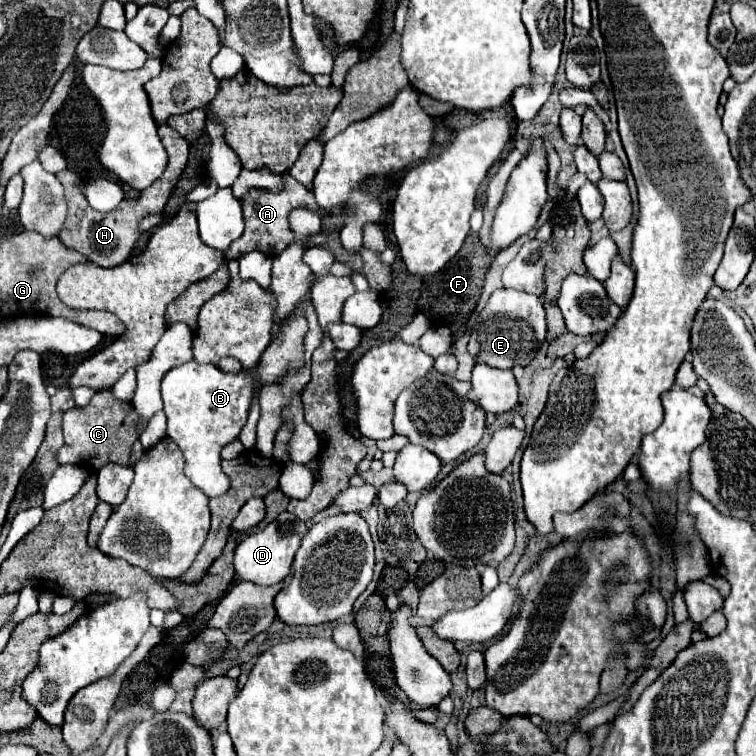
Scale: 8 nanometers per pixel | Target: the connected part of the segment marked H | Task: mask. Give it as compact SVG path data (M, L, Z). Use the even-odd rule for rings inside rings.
M159 124L159 138L161 138L161 142L163 142L163 146L165 146L165 150L169 154L167 170L163 172L163 176L159 180L155 180L147 190L143 190L137 200L123 200L117 206L117 210L113 210L113 212L107 212L107 214L95 212L87 204L85 196L79 190L79 182L81 182L79 174L75 174L71 170L61 170L57 174L59 182L65 188L65 198L67 198L67 208L69 208L67 222L63 224L63 230L57 234L57 238L65 246L69 246L73 250L79 250L91 262L95 262L95 264L99 264L103 268L115 268L115 266L123 264L131 256L131 252L133 252L133 248L135 248L135 244L137 244L137 240L141 236L141 228L139 228L141 220L145 216L149 216L149 214L161 214L163 212L163 208L165 208L165 204L169 200L169 194L171 194L173 186L177 184L177 180L179 180L179 176L181 176L181 172L183 172L183 168L187 164L187 156L189 156L189 142L179 132L171 130L171 126Z

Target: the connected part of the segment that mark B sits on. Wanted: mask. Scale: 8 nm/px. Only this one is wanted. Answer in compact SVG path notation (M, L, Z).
M195 360L183 366L171 368L161 382L161 398L167 414L167 436L181 448L185 458L185 476L209 498L221 496L229 490L229 478L221 470L221 450L225 444L233 442L247 422L247 412L251 406L251 394L255 392L253 380L245 374L225 374L213 364L199 364Z

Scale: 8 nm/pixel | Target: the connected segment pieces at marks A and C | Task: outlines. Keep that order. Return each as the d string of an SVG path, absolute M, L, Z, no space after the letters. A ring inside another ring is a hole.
M283 172L283 190L279 194L271 194L271 190L251 190L251 194L247 194L247 198L241 198L241 208L243 208L243 220L245 220L245 232L241 234L241 238L237 238L225 254L225 260L237 260L239 256L251 252L251 250L259 250L263 254L267 254L269 258L275 258L277 254L281 254L289 244L297 242L295 232L289 228L289 214L295 208L309 208L311 212L319 214L321 218L327 216L327 212L315 202L313 190L309 190L307 186L303 186L301 182L297 182L289 172Z
M99 390L85 408L71 408L63 414L65 444L57 452L59 464L77 464L89 472L101 470L105 464L131 466L131 446L139 438L141 418L129 402L119 402L111 390Z

